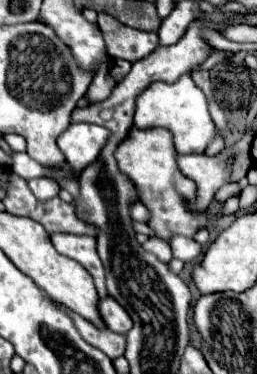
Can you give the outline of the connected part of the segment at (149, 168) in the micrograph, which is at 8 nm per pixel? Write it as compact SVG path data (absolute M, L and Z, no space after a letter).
M132 127L126 139L116 147L116 161L122 173L126 173L142 199L150 209L150 227L156 231L156 237L170 241L172 235L192 237L198 229L206 227L208 213L196 215L192 211L196 203L196 185L184 177L176 165L176 149L172 133L168 129L136 129Z

